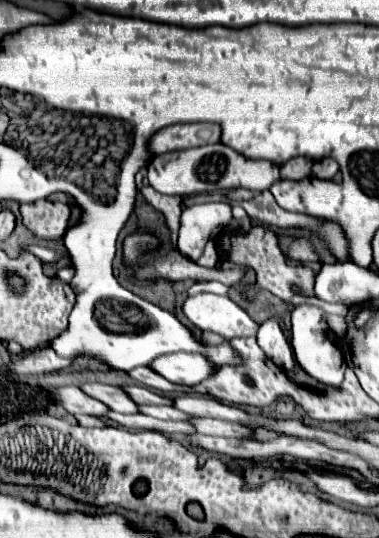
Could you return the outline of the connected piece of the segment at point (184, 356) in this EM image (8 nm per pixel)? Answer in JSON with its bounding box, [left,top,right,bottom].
[150,352,216,386]

